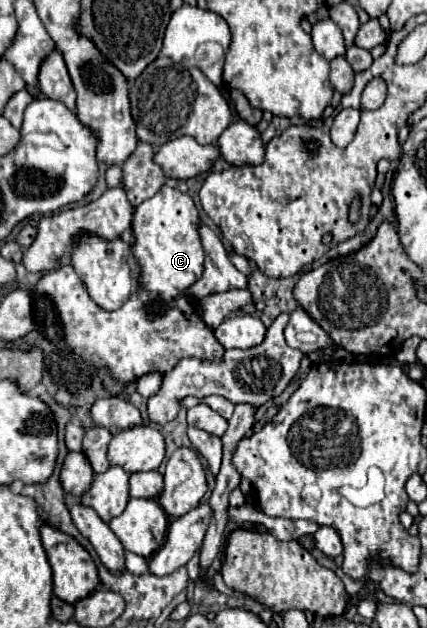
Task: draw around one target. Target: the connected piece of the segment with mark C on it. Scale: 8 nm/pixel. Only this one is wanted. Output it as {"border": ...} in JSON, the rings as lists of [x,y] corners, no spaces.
{"border":[[[162,185],[162,189],[152,199],[142,201],[134,209],[132,225],[136,225],[136,241],[130,245],[130,249],[140,267],[138,291],[130,295],[130,299],[118,311],[102,311],[102,307],[98,307],[90,299],[86,285],[80,281],[80,277],[70,265],[62,265],[42,275],[40,283],[36,283],[36,293],[52,297],[52,301],[56,303],[64,327],[64,341],[70,345],[74,353],[90,361],[94,367],[108,367],[118,383],[136,381],[136,377],[142,377],[146,373],[164,375],[166,371],[172,371],[176,363],[184,357],[196,357],[206,361],[222,359],[226,349],[218,343],[214,331],[206,327],[206,323],[202,321],[202,309],[198,307],[200,301],[190,299],[188,295],[188,289],[202,277],[204,267],[204,251],[198,235],[198,223],[200,215],[190,195],[180,193],[178,189],[172,189],[168,185]]]}

